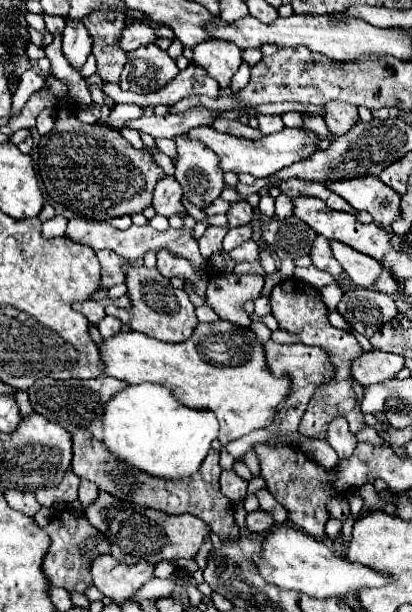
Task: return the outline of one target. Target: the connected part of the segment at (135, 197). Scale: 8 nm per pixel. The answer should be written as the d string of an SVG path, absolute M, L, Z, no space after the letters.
M72 109L58 111L54 129L42 137L38 171L56 203L94 221L142 213L152 205L154 187L164 177L150 153L134 149L120 131L84 125Z

